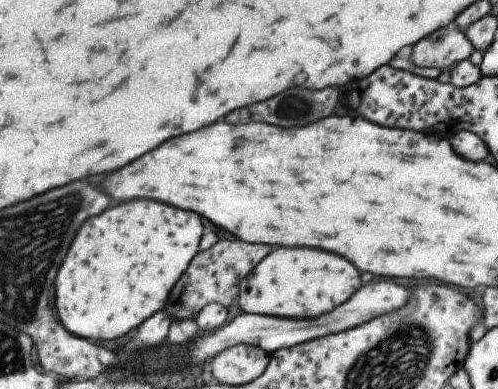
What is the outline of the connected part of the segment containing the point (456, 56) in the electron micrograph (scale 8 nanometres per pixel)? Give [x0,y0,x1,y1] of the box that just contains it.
[408,22,472,71]

